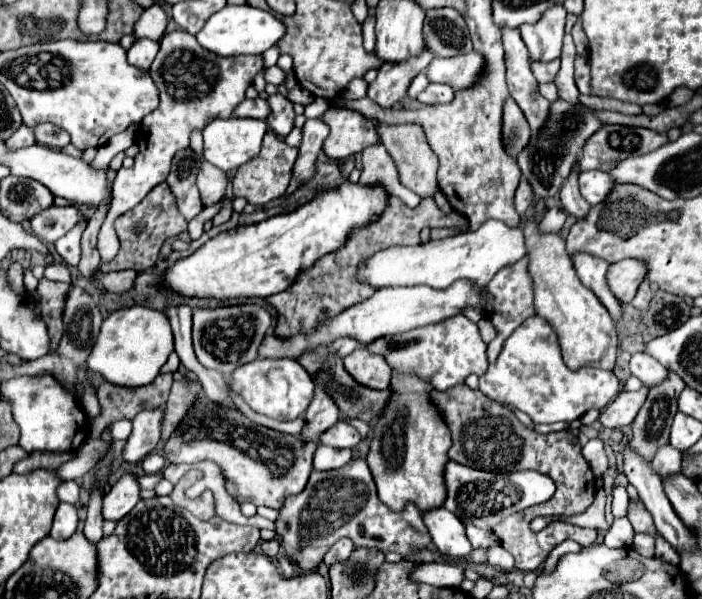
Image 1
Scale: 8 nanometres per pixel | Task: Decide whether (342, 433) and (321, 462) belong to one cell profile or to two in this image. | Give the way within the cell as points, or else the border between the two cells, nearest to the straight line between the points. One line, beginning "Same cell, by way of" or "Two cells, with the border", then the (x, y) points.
Two cells, with the border (320, 443), (324, 444), (325, 446), (332, 446), (333, 448), (338, 449), (352, 449)

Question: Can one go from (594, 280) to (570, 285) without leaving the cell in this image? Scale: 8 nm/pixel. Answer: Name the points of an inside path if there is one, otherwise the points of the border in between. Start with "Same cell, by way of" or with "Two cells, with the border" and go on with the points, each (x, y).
Two cells, with the border (572, 258), (579, 280), (593, 294), (597, 295), (600, 305), (607, 309), (613, 322), (616, 323)

